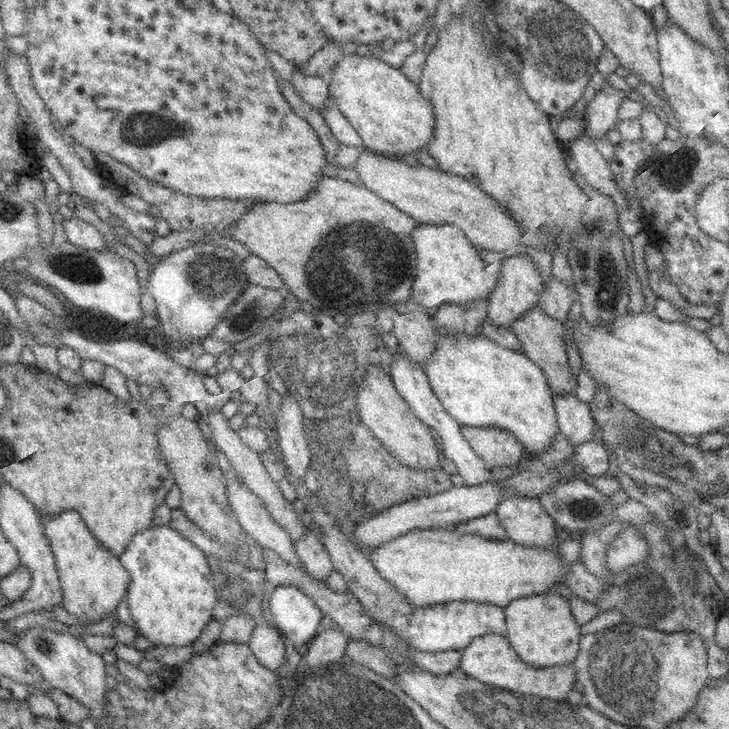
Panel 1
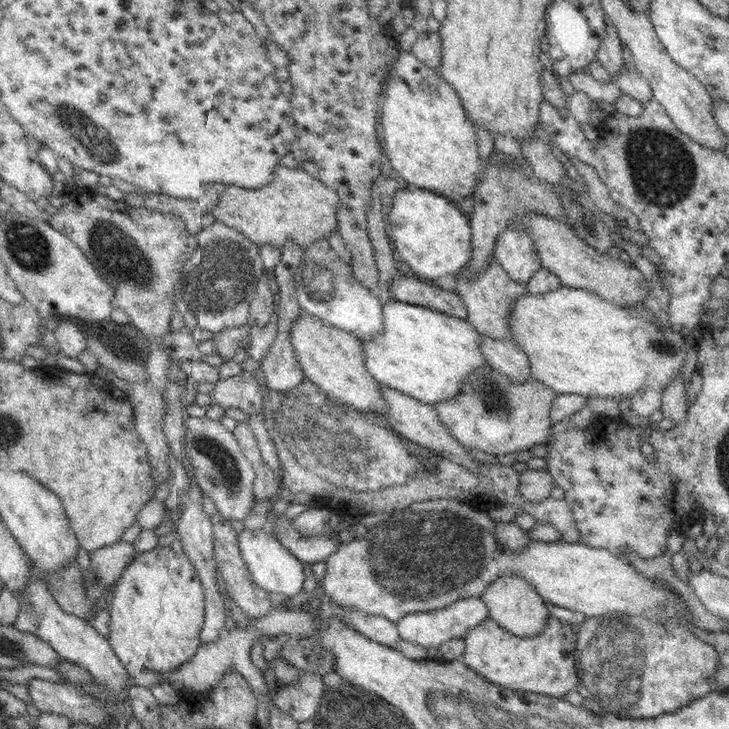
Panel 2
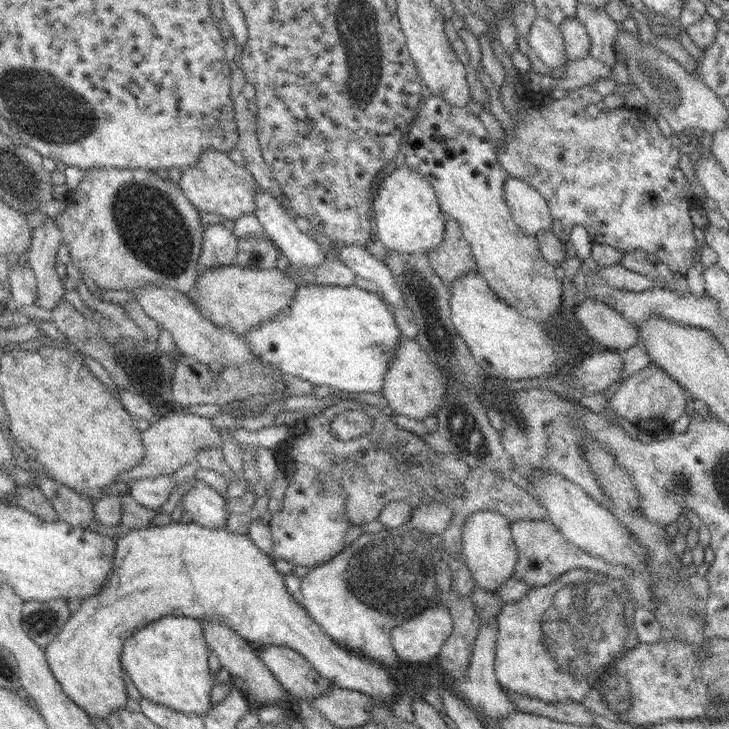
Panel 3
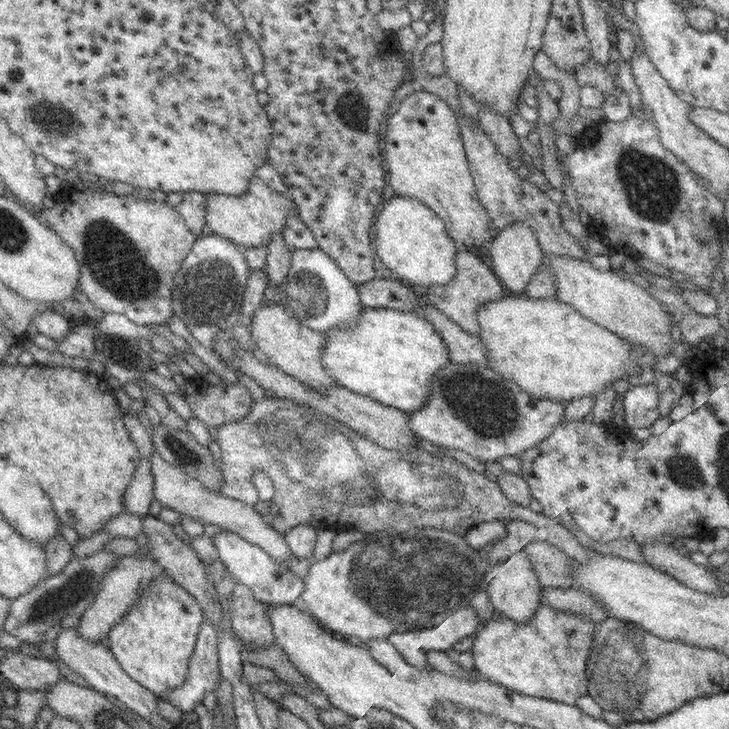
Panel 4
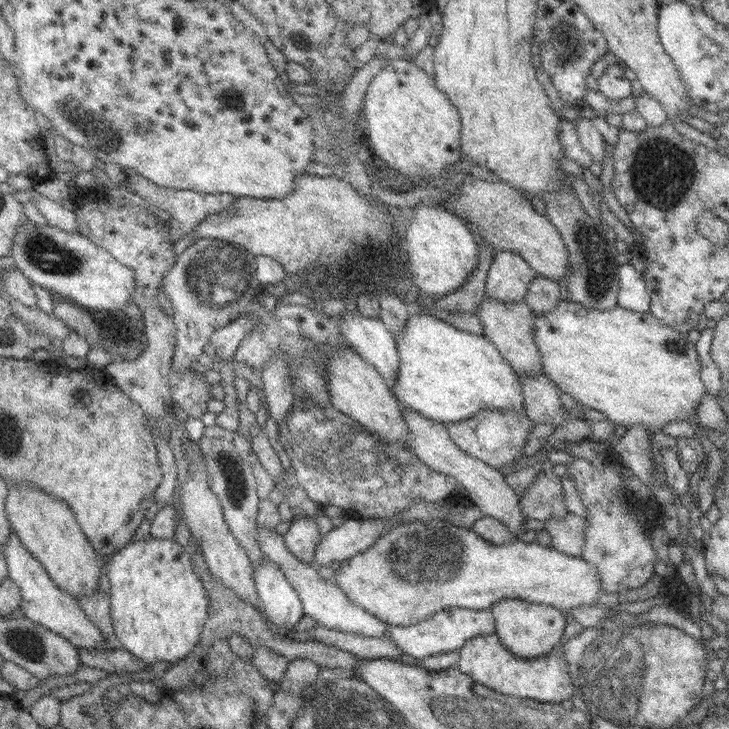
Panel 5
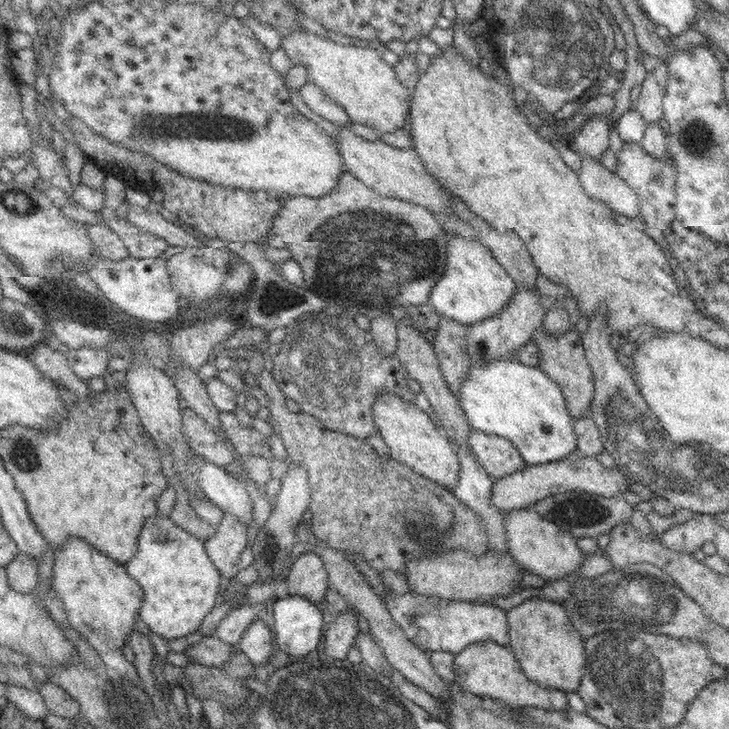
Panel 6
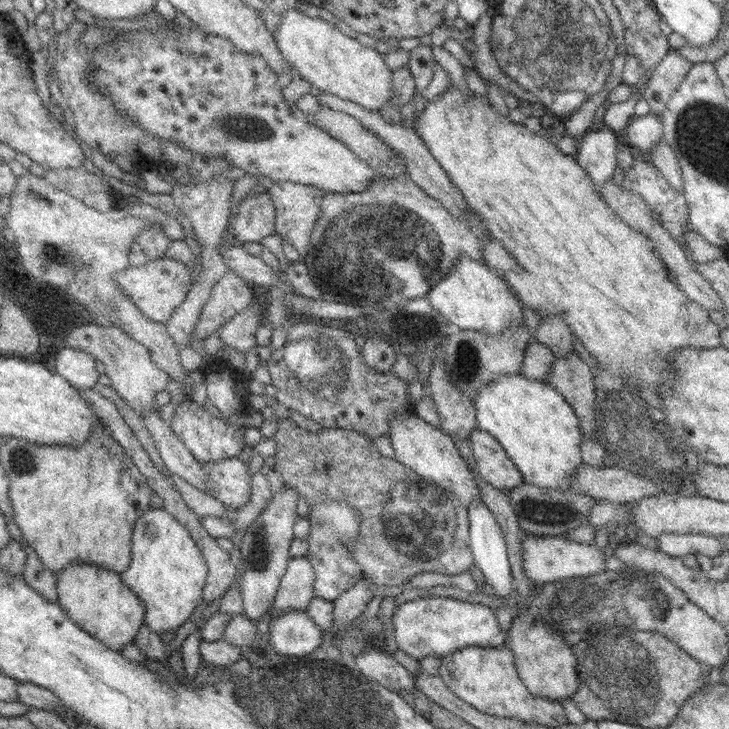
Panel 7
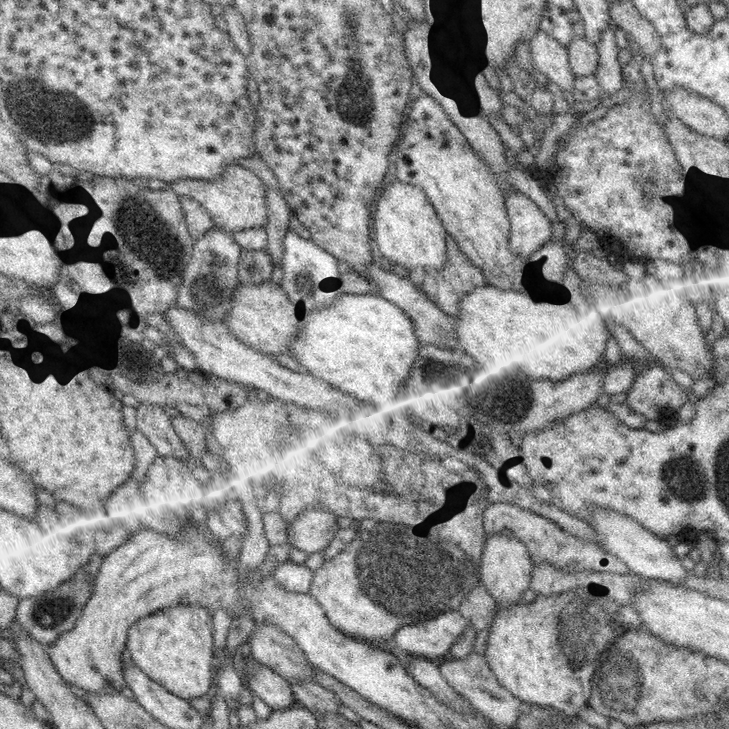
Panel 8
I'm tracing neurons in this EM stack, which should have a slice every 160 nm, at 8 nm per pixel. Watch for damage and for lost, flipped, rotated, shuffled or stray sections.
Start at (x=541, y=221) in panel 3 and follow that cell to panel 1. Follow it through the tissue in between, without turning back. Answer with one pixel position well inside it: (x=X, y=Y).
(x=518, y=289)

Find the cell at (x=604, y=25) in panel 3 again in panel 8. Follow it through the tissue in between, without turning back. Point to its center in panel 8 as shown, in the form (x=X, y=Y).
(x=610, y=76)

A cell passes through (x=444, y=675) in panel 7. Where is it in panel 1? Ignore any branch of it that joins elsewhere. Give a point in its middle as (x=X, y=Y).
(x=490, y=658)

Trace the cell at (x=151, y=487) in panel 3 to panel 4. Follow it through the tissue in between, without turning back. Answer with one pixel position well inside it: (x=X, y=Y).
(x=174, y=488)

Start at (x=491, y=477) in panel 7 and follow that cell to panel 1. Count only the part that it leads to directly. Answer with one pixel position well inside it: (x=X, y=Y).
(x=498, y=447)

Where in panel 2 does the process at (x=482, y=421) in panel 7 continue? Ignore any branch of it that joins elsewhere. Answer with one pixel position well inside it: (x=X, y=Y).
(x=424, y=354)

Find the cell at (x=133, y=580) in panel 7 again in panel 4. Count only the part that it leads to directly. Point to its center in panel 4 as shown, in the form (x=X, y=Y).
(x=153, y=643)

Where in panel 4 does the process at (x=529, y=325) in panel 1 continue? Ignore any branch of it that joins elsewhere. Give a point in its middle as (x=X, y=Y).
(x=476, y=284)

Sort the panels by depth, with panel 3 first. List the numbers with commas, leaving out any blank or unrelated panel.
3, 8, 4, 2, 5, 1, 6, 7

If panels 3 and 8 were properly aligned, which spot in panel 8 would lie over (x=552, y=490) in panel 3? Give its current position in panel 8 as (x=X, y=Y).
(x=557, y=488)

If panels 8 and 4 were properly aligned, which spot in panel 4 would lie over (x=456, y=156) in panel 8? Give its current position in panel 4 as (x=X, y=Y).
(x=454, y=160)

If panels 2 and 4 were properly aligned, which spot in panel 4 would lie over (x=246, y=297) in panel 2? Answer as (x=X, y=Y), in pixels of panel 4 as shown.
(x=238, y=311)

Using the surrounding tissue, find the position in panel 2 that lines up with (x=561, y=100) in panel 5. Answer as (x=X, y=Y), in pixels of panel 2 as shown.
(x=562, y=92)

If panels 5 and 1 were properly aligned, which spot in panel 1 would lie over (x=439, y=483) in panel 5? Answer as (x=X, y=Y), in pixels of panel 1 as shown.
(x=447, y=479)

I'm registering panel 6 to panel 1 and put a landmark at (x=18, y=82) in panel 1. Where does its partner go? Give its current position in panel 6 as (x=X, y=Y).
(x=18, y=79)

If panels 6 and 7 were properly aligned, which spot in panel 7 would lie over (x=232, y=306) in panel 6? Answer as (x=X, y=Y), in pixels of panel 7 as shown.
(x=224, y=307)

